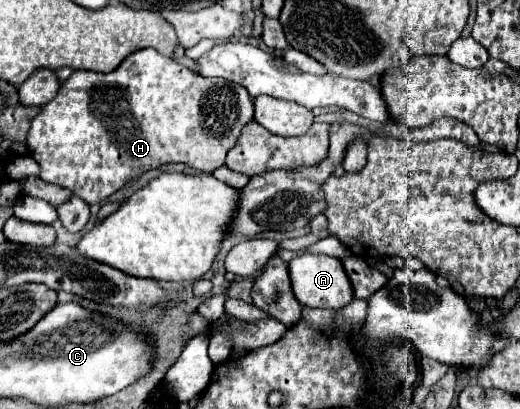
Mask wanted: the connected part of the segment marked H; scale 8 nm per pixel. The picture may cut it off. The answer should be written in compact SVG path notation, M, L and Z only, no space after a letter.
M146 48L126 56L124 62L108 74L74 70L72 76L62 82L56 98L42 106L42 112L32 120L28 148L40 164L40 178L66 186L84 202L94 204L106 200L130 180L164 164L188 164L196 170L214 172L224 166L228 150L236 144L240 130L252 118L254 104L242 86L224 82L222 78L200 78L176 60Z

